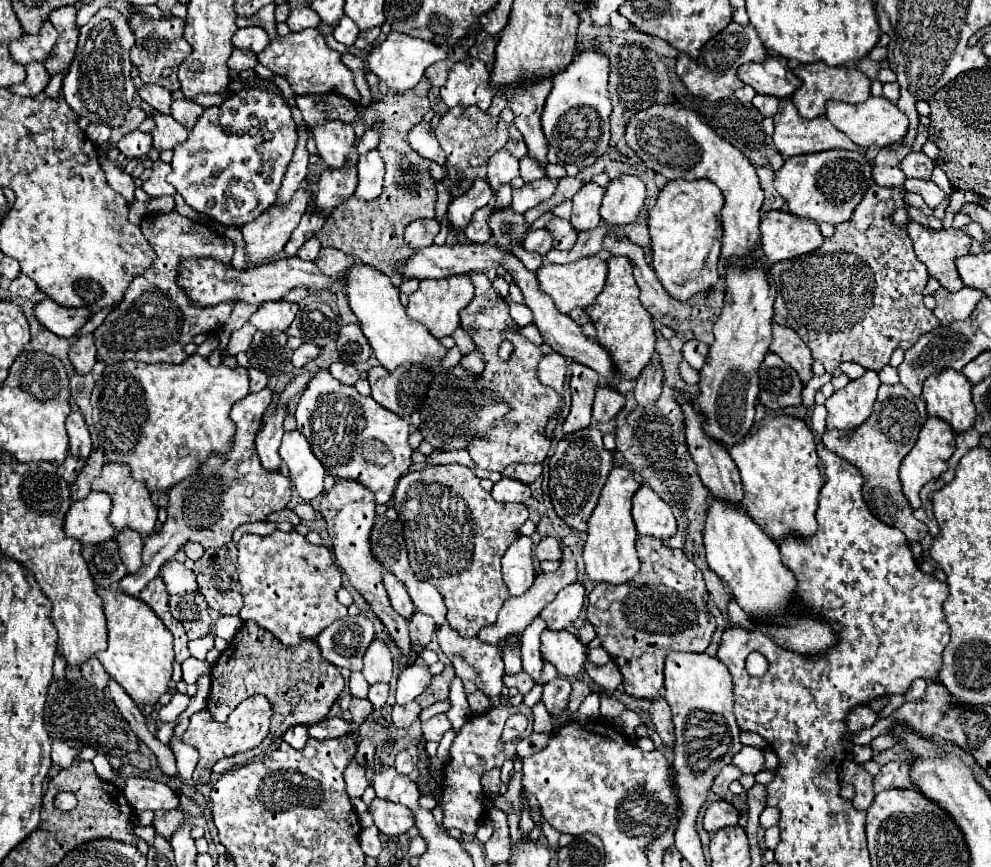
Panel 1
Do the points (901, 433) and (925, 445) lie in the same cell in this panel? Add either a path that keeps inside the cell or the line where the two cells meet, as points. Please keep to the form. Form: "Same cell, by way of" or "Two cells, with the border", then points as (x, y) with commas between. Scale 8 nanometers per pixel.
Two cells, with the border (915, 509), (910, 506), (910, 502), (908, 502), (904, 494), (899, 471), (902, 460), (914, 447), (920, 430), (929, 415)

